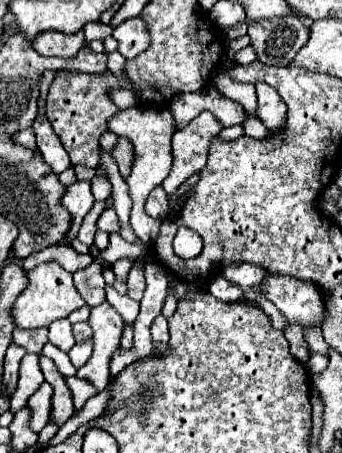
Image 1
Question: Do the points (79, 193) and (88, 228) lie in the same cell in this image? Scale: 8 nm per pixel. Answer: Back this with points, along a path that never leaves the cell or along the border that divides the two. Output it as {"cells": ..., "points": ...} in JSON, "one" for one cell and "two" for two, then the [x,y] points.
{"cells":"two","points":[[76,238],[79,228],[81,227],[83,218],[86,217],[87,212],[91,210],[93,204],[96,201]]}

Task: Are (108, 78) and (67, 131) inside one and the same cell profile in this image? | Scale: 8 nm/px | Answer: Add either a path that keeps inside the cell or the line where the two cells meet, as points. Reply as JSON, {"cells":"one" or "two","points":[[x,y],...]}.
{"cells":"one","points":[[81,119],[73,127]]}

